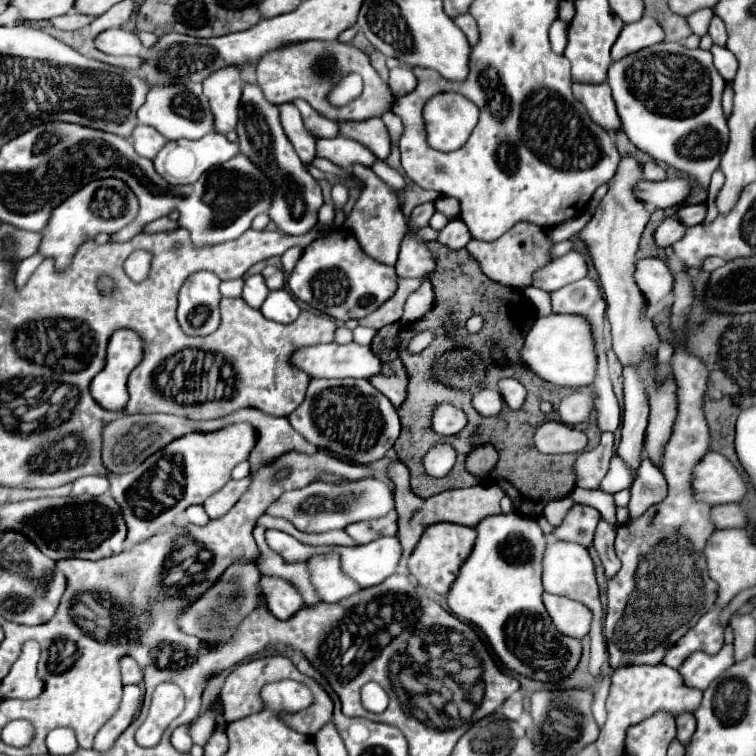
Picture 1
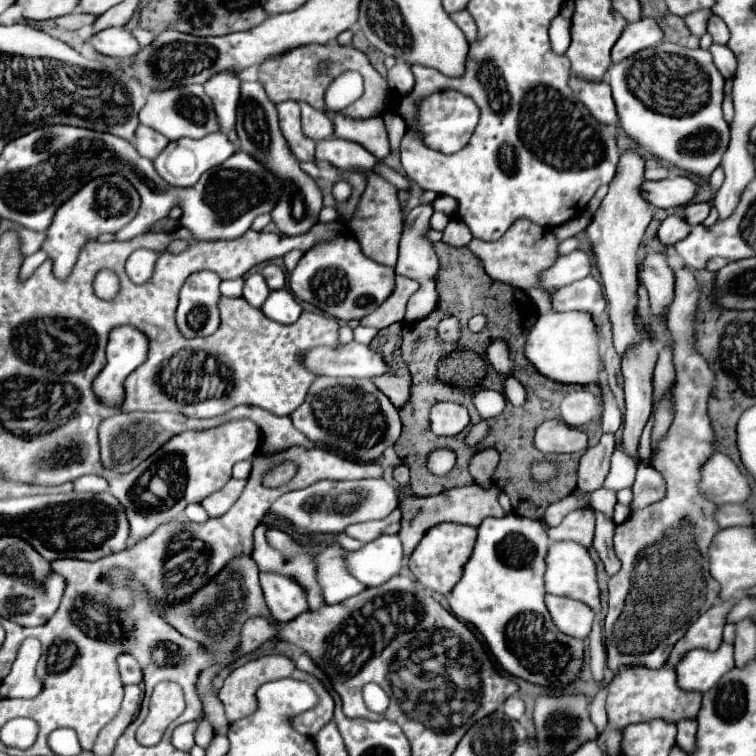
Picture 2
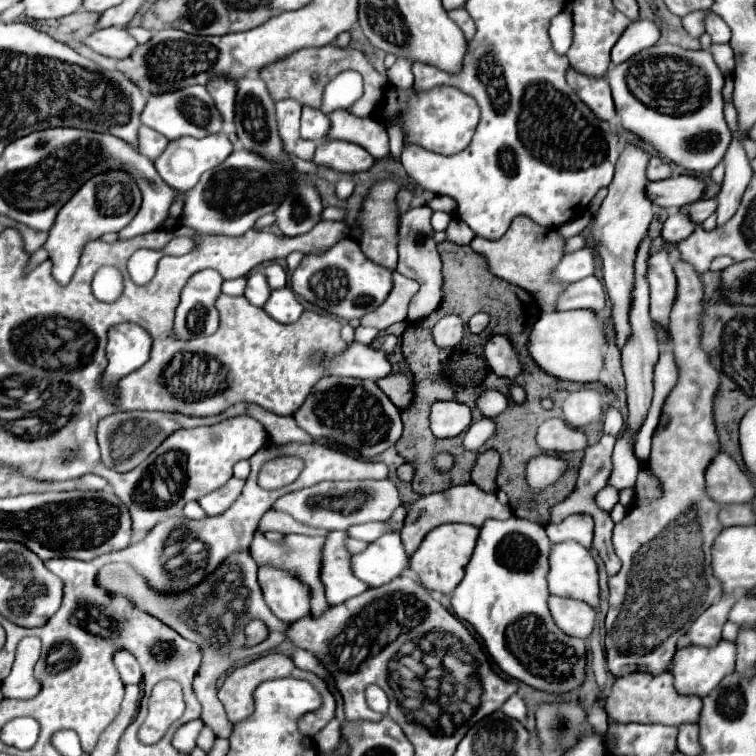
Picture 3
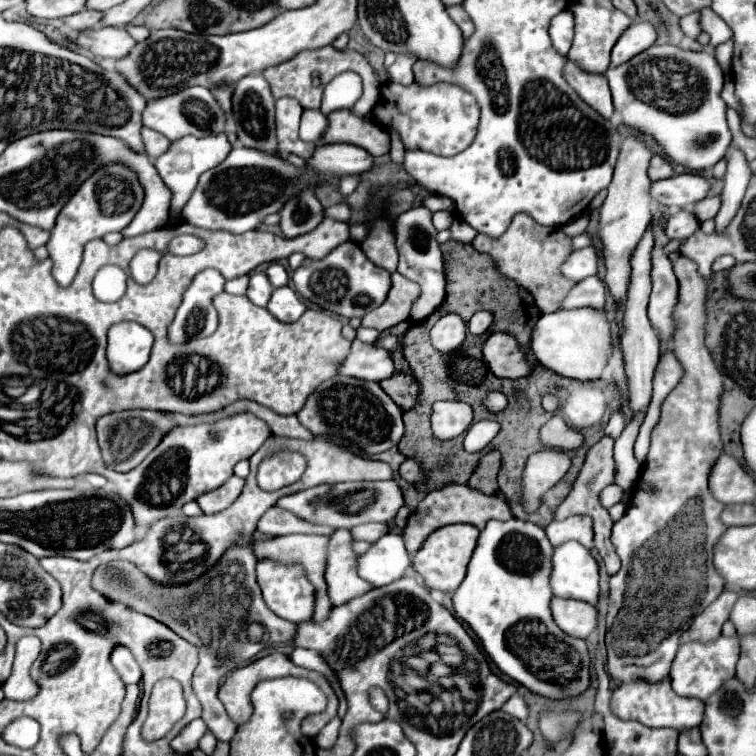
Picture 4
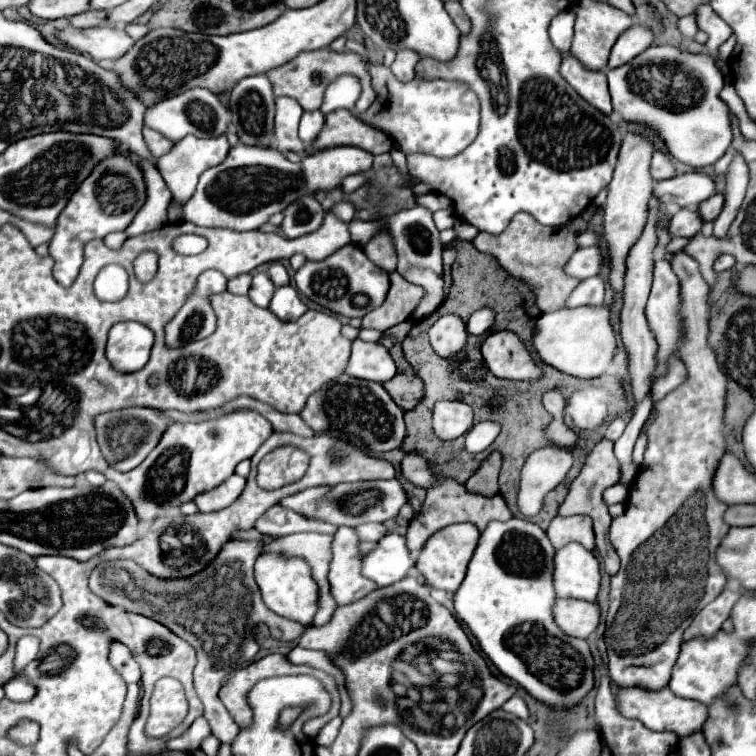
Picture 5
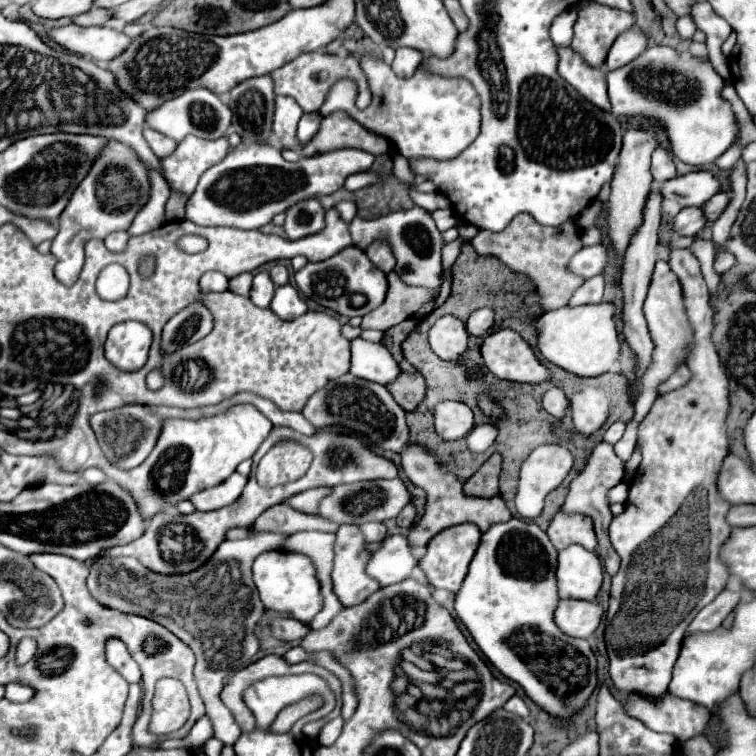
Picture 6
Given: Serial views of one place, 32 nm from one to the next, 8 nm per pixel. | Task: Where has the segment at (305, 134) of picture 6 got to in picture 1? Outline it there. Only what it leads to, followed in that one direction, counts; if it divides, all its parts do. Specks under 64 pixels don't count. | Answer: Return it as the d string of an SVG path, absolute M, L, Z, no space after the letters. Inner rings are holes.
M296 100L294 104L296 104L298 110L302 112L304 126L306 126L306 130L308 130L314 138L336 138L336 136L338 136L336 122L326 120L324 116L316 114L316 112L312 110L312 106L308 106L304 100Z

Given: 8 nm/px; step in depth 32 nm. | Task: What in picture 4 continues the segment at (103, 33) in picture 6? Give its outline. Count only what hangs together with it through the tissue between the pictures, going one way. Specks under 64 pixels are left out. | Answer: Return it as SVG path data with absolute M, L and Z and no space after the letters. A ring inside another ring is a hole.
M112 26L84 30L78 32L76 36L70 34L68 40L80 48L90 50L94 56L100 58L122 58L136 44L136 40L124 28L112 28Z

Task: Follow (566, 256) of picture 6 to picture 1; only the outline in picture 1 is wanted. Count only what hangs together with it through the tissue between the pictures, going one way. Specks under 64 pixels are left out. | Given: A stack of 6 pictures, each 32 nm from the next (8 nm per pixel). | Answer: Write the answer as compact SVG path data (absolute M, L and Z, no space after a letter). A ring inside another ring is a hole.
M520 222L520 224L514 224L502 238L498 238L494 242L470 240L466 248L480 262L482 272L488 278L492 278L504 286L528 288L534 282L534 272L540 270L540 266L550 264L550 260L552 260L550 252L554 248L554 242L550 240L546 228L540 228L530 222Z

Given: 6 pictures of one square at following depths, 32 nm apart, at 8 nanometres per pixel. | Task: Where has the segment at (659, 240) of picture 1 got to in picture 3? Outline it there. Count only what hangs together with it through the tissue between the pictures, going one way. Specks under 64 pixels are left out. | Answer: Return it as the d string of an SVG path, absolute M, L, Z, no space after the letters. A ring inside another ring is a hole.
M680 210L664 222L662 236L666 238L666 242L680 242L680 240L688 238L694 232L694 228L696 228L696 224L690 220L688 212Z

